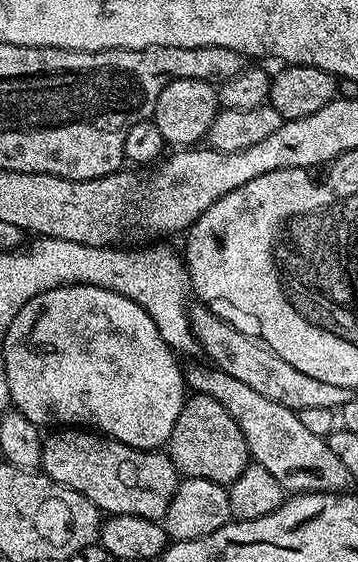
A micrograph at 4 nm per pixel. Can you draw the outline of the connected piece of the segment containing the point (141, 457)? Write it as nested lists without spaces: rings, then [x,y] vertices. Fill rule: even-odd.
[[[57,429],[46,434],[41,444],[40,470],[57,487],[83,493],[83,497],[87,497],[87,501],[94,503],[97,510],[106,516],[130,515],[158,521],[164,520],[167,505],[171,505],[171,497],[175,497],[175,489],[179,482],[179,473],[164,450],[135,449],[92,429]]]

